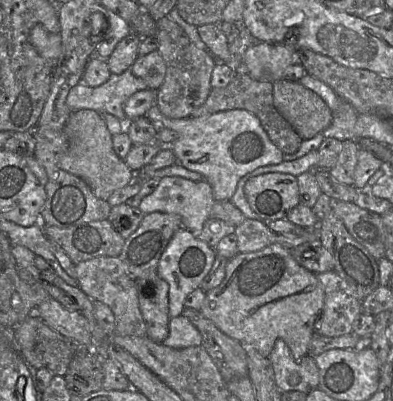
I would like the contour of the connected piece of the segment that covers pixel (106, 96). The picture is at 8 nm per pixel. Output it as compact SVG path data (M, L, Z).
M128 69L121 74L111 74L108 81L106 81L104 84L98 87L90 87L86 85L85 82L81 79L81 81L69 91L66 103L71 111L76 111L80 109L89 109L89 110L95 110L98 113L111 114L117 117L118 119L120 119L121 121L125 121L125 131L126 131L126 125L132 119L128 119L127 116L125 115L124 112L125 103L133 94L135 94L138 91L146 90L146 89L148 89L147 83L142 79L136 77L132 73L131 69Z

